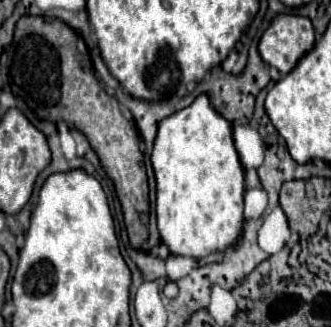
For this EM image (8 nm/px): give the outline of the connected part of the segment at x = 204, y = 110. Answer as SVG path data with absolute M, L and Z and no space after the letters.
M200 95L190 107L166 117L160 123L152 151L152 167L156 173L156 213L162 243L172 255L202 259L210 253L232 247L242 235L244 205L244 169L232 141L232 125L216 113L206 95Z

